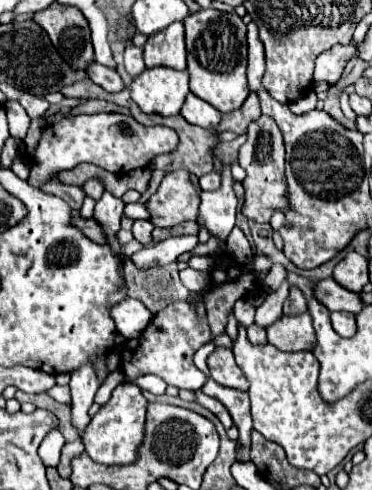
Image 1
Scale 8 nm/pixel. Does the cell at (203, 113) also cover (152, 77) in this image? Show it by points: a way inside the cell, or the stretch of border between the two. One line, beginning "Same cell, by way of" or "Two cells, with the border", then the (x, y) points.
Two cells, with the border (180, 113), (181, 108), (185, 103), (187, 94), (190, 93)

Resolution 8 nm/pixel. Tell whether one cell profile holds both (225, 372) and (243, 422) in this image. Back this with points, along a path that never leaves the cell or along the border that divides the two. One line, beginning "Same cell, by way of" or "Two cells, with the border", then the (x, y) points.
Two cells, with the border (210, 377), (213, 378), (213, 380), (215, 380), (217, 384), (221, 384), (221, 386), (226, 386), (227, 388), (234, 388), (235, 390), (247, 391)

